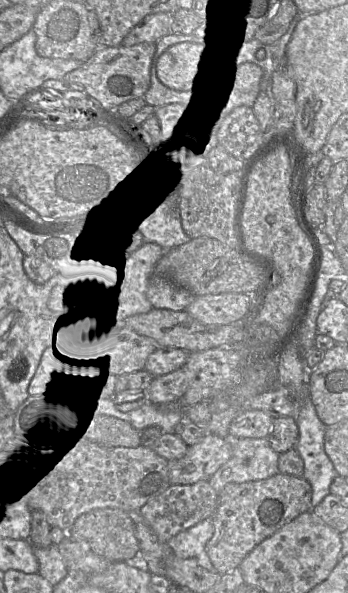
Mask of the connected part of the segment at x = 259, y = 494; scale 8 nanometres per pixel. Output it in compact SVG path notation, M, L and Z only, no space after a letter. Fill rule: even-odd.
M277 473L264 480L230 483L219 492L218 504L211 516L214 533L206 544L208 557L219 574L238 568L243 559L258 544L275 534L299 515L311 511L312 508L312 486L304 477Z

